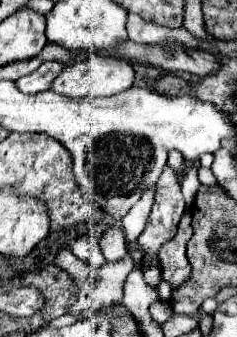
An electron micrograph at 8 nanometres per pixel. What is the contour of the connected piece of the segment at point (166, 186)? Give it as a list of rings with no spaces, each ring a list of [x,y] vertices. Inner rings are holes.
[[[166,166],[156,184],[154,206],[148,216],[146,228],[138,236],[138,244],[142,244],[142,250],[150,252],[156,258],[160,246],[176,234],[178,220],[182,218],[182,214],[184,196],[180,192],[180,180],[176,172],[170,166]]]

